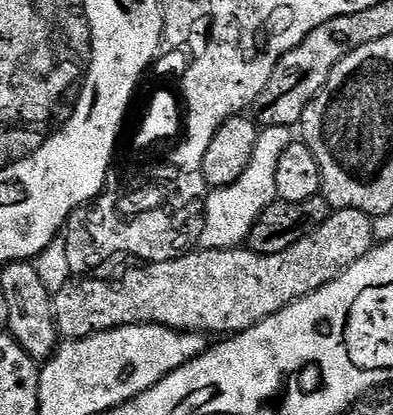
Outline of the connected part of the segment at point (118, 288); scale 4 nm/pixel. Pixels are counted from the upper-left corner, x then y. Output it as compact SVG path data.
M339 208L330 215L327 222L323 222L323 226L319 226L313 232L312 236L304 236L299 242L295 242L295 246L291 246L291 250L283 250L283 254L267 254L264 256L263 254L255 254L249 251L248 247L245 246L238 246L236 248L206 248L204 250L190 250L184 256L177 257L173 261L159 262L158 264L146 263L144 266L137 266L141 268L133 268L130 272L123 273L121 280L87 280L91 278L81 278L85 280L78 280L78 278L73 278L55 294L55 315L58 337L64 338L65 340L82 340L100 332L115 330L123 326L135 326L136 324L158 324L164 328L174 328L180 332L200 332L202 334L210 334L209 332L225 332L221 334L245 332L251 326L255 326L259 322L266 320L271 314L283 310L288 304L294 304L299 298L303 298L323 286L327 286L332 280L339 278L339 274L343 274L355 262L359 262L359 258L363 258L375 246L373 222L374 217L367 215L366 212L351 210L350 208Z

